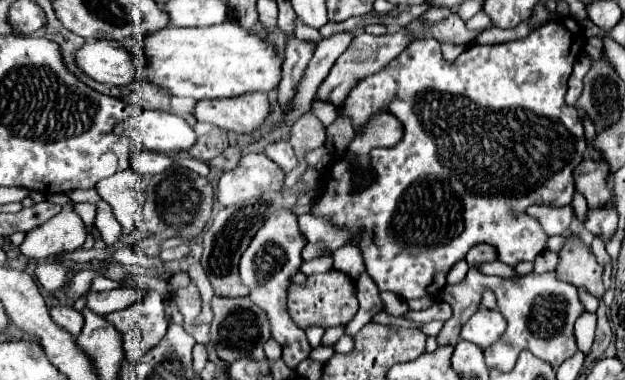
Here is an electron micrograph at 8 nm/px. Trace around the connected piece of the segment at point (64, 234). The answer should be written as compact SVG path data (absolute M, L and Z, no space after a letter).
M70 202L62 207L62 213L54 217L54 221L48 221L36 231L30 231L20 245L20 251L32 259L46 259L50 255L76 251L84 245L84 241L84 223Z

